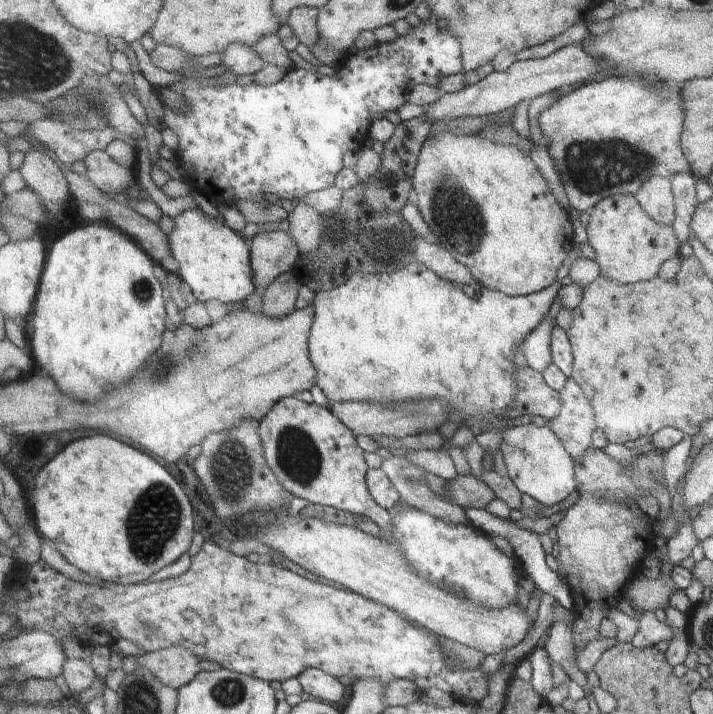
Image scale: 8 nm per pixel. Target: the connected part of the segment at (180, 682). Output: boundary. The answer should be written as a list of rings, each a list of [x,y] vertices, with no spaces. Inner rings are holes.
[[[170,646],[168,649],[160,651],[148,651],[142,655],[129,655],[123,658],[123,670],[126,674],[134,673],[138,670],[138,666],[149,669],[161,682],[167,686],[180,690],[183,685],[193,682],[193,679],[202,671],[200,664],[203,660],[190,650],[180,646]]]

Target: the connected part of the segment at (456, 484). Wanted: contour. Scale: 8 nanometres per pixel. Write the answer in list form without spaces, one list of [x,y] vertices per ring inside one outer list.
[[[459,475],[449,482],[450,497],[445,498],[454,505],[467,509],[484,509],[489,502],[496,498],[493,489],[472,475]]]

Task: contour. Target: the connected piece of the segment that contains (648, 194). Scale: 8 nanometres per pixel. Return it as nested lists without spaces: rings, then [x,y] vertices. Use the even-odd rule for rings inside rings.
[[[655,175],[636,194],[641,208],[659,224],[669,226],[674,215],[674,202],[667,177]]]

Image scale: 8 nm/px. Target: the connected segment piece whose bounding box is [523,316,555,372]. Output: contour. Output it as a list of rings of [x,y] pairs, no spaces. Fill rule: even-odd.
[[[549,316],[545,317],[544,324],[528,338],[523,346],[529,367],[543,372],[549,364],[553,363],[551,341],[552,330],[551,325],[555,322],[547,323]]]

